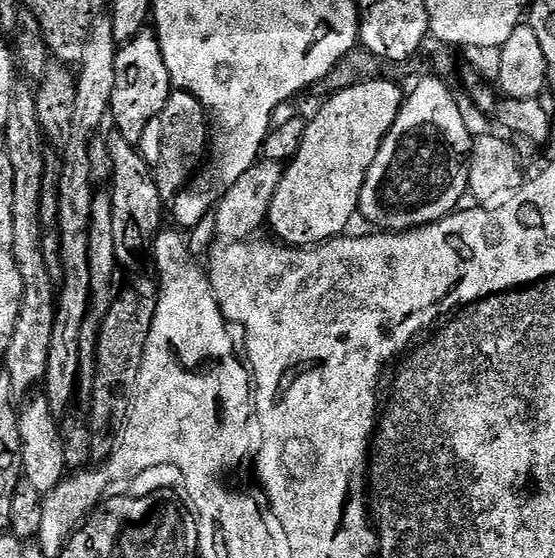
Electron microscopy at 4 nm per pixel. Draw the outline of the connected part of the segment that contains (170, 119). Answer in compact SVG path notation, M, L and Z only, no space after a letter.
M180 89L174 90L167 100L158 121L160 128L160 154L154 164L158 190L163 199L171 202L183 188L192 183L199 173L210 144L210 122L207 109L204 109L196 96Z

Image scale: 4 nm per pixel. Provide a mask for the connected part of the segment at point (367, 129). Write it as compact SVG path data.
M375 80L362 86L350 86L350 90L342 90L321 103L324 105L317 110L316 117L308 120L302 146L285 167L282 182L270 204L266 224L269 229L272 227L271 235L277 241L307 248L313 244L323 244L325 240L334 240L347 229L344 227L351 222L352 215L357 215L360 207L366 174L370 166L374 166L374 158L378 158L378 150L404 105L406 92L400 86L394 80Z

